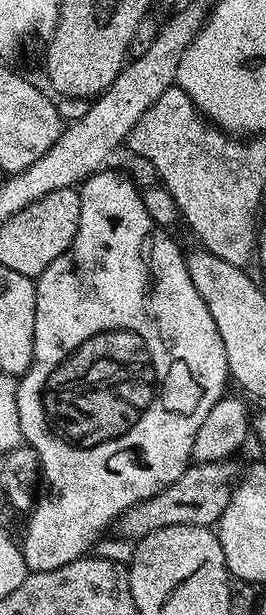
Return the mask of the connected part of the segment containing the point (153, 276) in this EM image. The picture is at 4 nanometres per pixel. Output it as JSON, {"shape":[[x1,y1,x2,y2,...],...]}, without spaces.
{"shape":[[99,171,90,174,81,182,78,198,80,227,76,231,76,239,70,244,67,253,56,258,36,278,34,295,38,314,34,328,34,358,28,371,18,381,18,414,22,436,25,444,37,451,41,476,44,483,46,479,46,485,50,488,50,493,42,493,35,500,34,508,25,518,26,534,20,537,24,563,30,573,56,571,56,567,64,567,64,563,72,563,87,556,93,550,90,548,97,543,98,536,109,525,111,528,118,517,128,511,128,507,164,491,168,483,176,483,176,479,180,479,187,465,191,464,192,443,196,439,196,432,178,433,178,429,182,429,182,421,178,421,178,417,186,417,186,413,182,413,186,405,178,405,178,345,224,346,220,331,216,331,216,323,212,323,212,315,208,315,208,307,204,307,204,299,200,299,200,291,196,291,196,287,192,287,192,279,188,279,184,249,169,237,170,233,165,228,158,226,149,217,138,186,117,171]]}

